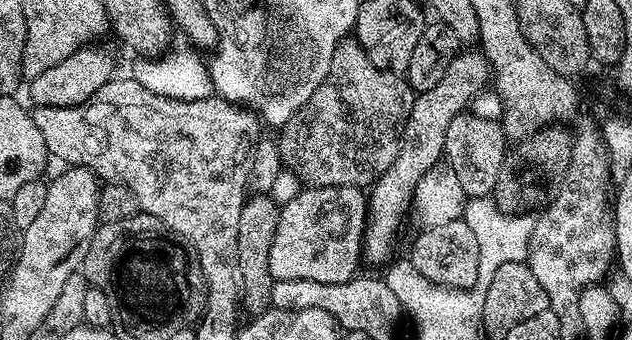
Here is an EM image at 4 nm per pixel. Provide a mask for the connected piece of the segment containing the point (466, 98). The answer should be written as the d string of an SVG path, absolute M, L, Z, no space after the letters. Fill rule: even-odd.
M476 49L465 50L456 56L450 69L446 69L446 77L442 77L442 81L438 81L434 89L426 89L417 94L404 126L404 135L400 139L398 157L394 157L394 165L390 165L390 169L386 169L386 173L382 173L382 177L378 177L372 184L367 196L368 222L364 228L362 248L365 264L387 264L393 258L392 250L395 249L396 238L404 227L404 218L413 210L418 181L422 180L422 175L427 170L445 158L444 142L446 129L450 129L450 121L454 121L454 117L458 117L471 104L478 92L489 86L488 60L479 50L472 50Z

